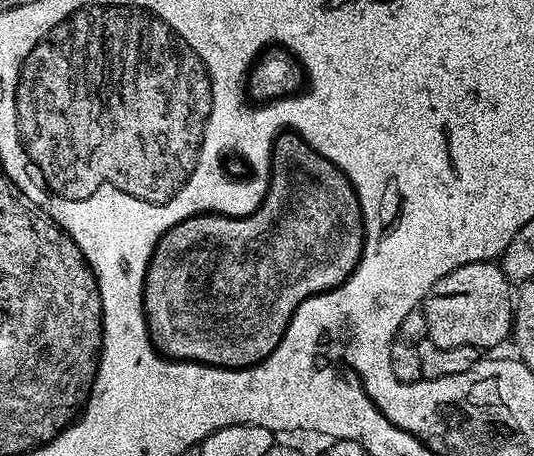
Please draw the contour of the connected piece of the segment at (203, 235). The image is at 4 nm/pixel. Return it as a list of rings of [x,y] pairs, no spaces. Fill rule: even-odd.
[[[293,132],[277,134],[273,146],[270,147],[270,181],[266,188],[266,195],[263,196],[261,204],[253,214],[248,214],[244,218],[231,218],[213,212],[195,214],[194,217],[186,218],[183,222],[176,223],[171,230],[162,233],[162,238],[150,257],[146,279],[142,285],[142,310],[146,314],[146,329],[150,331],[150,341],[154,343],[154,349],[159,354],[170,360],[185,360],[189,354],[194,354],[194,338],[186,338],[186,334],[182,334],[182,326],[186,326],[186,322],[182,322],[182,310],[186,310],[186,306],[194,310],[194,278],[198,278],[198,286],[206,286],[206,310],[214,310],[214,326],[206,326],[206,330],[214,330],[214,334],[206,334],[206,342],[214,342],[214,346],[210,346],[210,354],[206,354],[205,365],[223,368],[257,366],[258,363],[265,362],[267,356],[280,344],[296,308],[300,308],[304,300],[313,298],[316,294],[324,294],[328,290],[335,290],[350,279],[358,266],[358,261],[362,259],[363,241],[362,205],[358,203],[358,197],[348,176],[344,176],[344,172],[340,172],[340,168],[336,168],[332,160],[320,156],[320,152],[316,152],[316,148],[308,145],[299,134]],[[194,254],[198,254],[198,274],[194,274],[194,266],[186,270],[186,258],[194,262]]]

